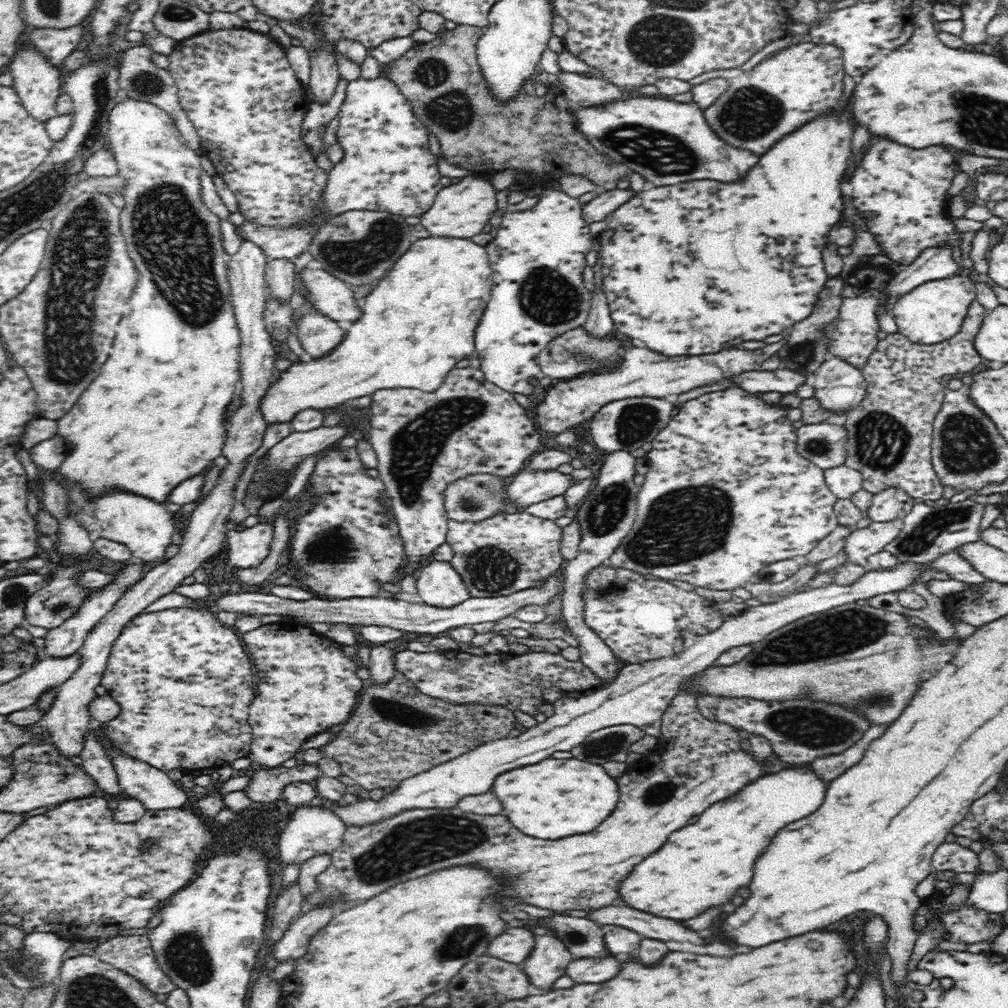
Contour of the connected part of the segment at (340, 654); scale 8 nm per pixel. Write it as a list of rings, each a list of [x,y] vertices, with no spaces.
[[[293,619],[260,625],[240,635],[244,640],[245,650],[258,670],[256,698],[248,709],[252,731],[251,750],[247,757],[250,761],[261,764],[263,768],[280,767],[284,761],[298,753],[308,738],[322,732],[335,731],[349,720],[358,702],[358,693],[363,690],[364,674],[359,661],[346,656],[341,644]]]

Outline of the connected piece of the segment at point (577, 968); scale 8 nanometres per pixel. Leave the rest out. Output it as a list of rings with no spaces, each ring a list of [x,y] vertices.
[[[623,957],[580,958],[566,966],[566,974],[576,984],[600,984],[612,980],[622,970]]]

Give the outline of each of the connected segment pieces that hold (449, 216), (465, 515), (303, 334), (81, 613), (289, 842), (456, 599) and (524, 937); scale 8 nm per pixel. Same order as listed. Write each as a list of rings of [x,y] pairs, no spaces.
[[[471,174],[452,186],[442,188],[434,205],[419,217],[420,223],[431,236],[471,239],[484,232],[484,227],[497,211],[496,193],[490,179]]]
[[[472,474],[472,476],[466,476],[466,478],[454,482],[443,495],[444,508],[449,520],[478,524],[478,522],[492,518],[494,515],[517,513],[520,508],[508,499],[507,487],[502,479],[494,474]]]
[[[307,299],[303,310],[302,317],[298,320],[297,337],[304,351],[314,360],[328,356],[343,342],[345,326],[311,308]]]
[[[146,562],[140,564],[128,564],[116,574],[114,582],[106,584],[106,586],[100,586],[99,592],[93,591],[90,596],[86,596],[86,600],[82,602],[82,606],[78,608],[78,612],[68,618],[66,622],[62,622],[62,626],[56,626],[48,630],[45,636],[44,652],[46,657],[67,657],[68,655],[74,654],[83,645],[83,642],[90,634],[90,631],[110,612],[116,601],[130,588],[135,582],[138,582],[143,576],[144,572],[148,569],[149,565]]]
[[[320,801],[298,806],[280,836],[278,844],[280,864],[283,867],[290,863],[298,863],[301,866],[317,854],[331,854],[342,844],[342,836],[346,829],[347,825],[332,811],[332,808],[324,807]]]
[[[431,560],[418,570],[416,582],[418,596],[430,606],[450,608],[471,597],[451,562]]]
[[[510,927],[488,944],[486,954],[514,965],[523,964],[533,949],[533,936],[526,927]]]

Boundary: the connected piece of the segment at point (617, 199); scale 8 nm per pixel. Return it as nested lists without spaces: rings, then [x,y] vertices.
[[[632,189],[608,190],[582,206],[582,217],[588,224],[608,220],[622,204],[626,204],[636,194]]]

